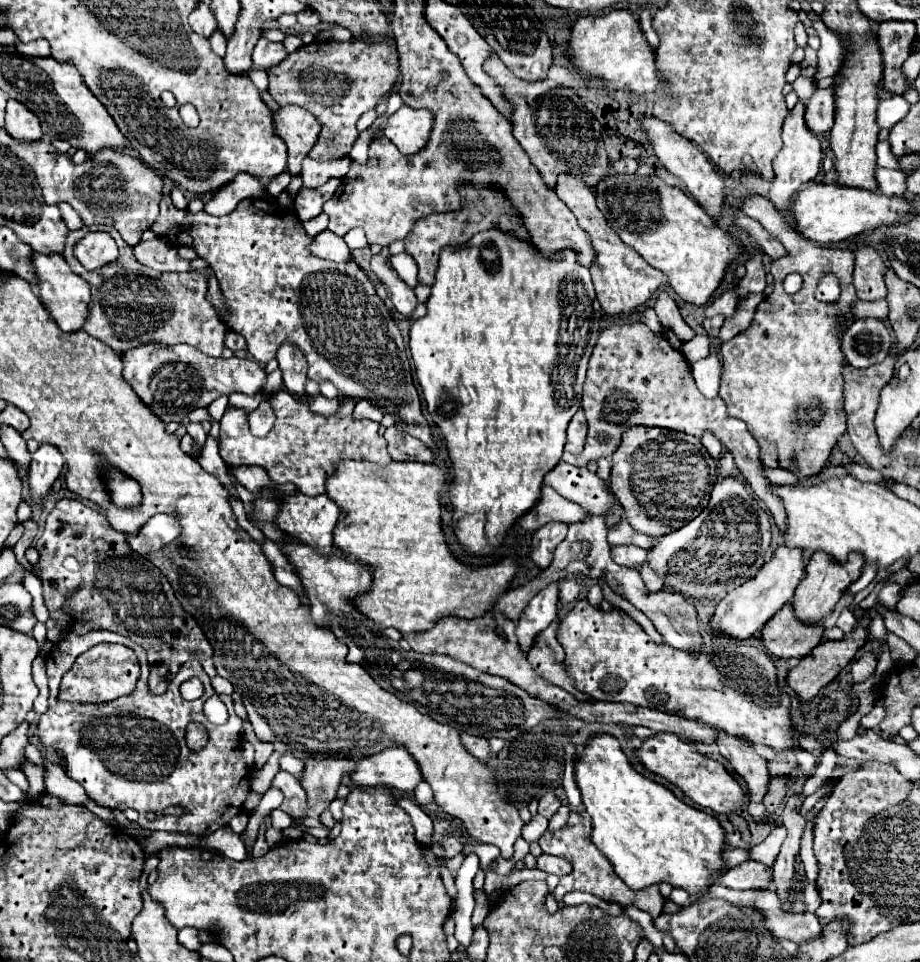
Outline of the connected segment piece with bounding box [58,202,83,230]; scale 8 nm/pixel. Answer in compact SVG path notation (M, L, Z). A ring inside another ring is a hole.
M60 203L58 207L69 230L77 230L83 226L80 216L68 203Z

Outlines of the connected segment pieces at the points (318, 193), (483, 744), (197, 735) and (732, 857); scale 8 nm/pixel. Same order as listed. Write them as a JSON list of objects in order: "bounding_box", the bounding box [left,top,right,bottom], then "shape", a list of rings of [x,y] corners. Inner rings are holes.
[{"bounding_box":[295,178,341,220],"shape":[[[331,178],[323,190],[327,190],[327,194],[323,194],[323,190],[309,190],[309,188],[301,188],[299,194],[295,196],[295,212],[301,220],[311,220],[315,216],[321,214],[321,206],[331,198],[331,194],[339,188],[341,178]],[[331,184],[331,188],[327,188]]]},{"bounding_box":[461,732,491,762],"shape":[[[461,732],[461,744],[465,746],[465,750],[469,754],[473,754],[475,758],[479,758],[483,762],[487,762],[487,758],[491,756],[489,742],[483,736],[473,736],[473,734],[467,734],[467,732]]]},{"bounding_box":[187,724,207,750],"shape":[[[189,724],[187,728],[187,742],[189,742],[189,748],[191,750],[199,750],[205,746],[207,742],[207,732],[203,726],[197,726],[197,724]]]},{"bounding_box":[721,848,749,874],"shape":[[[733,848],[723,850],[723,862],[725,862],[725,868],[721,870],[721,874],[723,874],[725,870],[729,870],[729,868],[741,864],[741,862],[745,862],[745,860],[749,860],[749,851],[747,849]]]}]

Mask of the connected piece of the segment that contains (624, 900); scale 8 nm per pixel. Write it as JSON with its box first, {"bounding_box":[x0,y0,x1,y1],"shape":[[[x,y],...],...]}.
{"bounding_box":[539,812,665,918],"shape":[[[573,812],[571,822],[557,832],[547,830],[539,840],[539,846],[543,848],[543,852],[561,856],[561,858],[569,860],[573,866],[573,870],[569,874],[561,876],[561,882],[551,893],[557,902],[562,901],[563,894],[571,892],[571,890],[581,890],[581,892],[593,894],[605,902],[617,902],[621,906],[635,906],[639,910],[649,912],[653,918],[661,916],[665,898],[661,896],[659,886],[647,886],[645,890],[629,890],[629,886],[625,886],[625,882],[621,882],[621,878],[613,872],[613,866],[609,864],[609,860],[591,842],[591,818],[587,814]]]}

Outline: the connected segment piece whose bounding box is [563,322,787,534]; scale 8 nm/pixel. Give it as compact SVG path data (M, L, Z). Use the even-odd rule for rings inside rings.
M623 322L605 328L589 360L587 380L583 384L583 410L589 424L585 448L579 456L569 452L563 454L565 462L587 466L599 458L611 458L621 444L625 430L633 426L659 426L695 438L703 438L705 432L711 432L735 456L737 468L747 478L753 492L765 502L777 528L785 534L785 508L781 506L781 500L775 498L773 484L765 476L769 468L761 462L757 440L749 434L745 422L727 414L727 406L719 396L707 400L697 390L689 362L663 334L651 332L643 322Z

